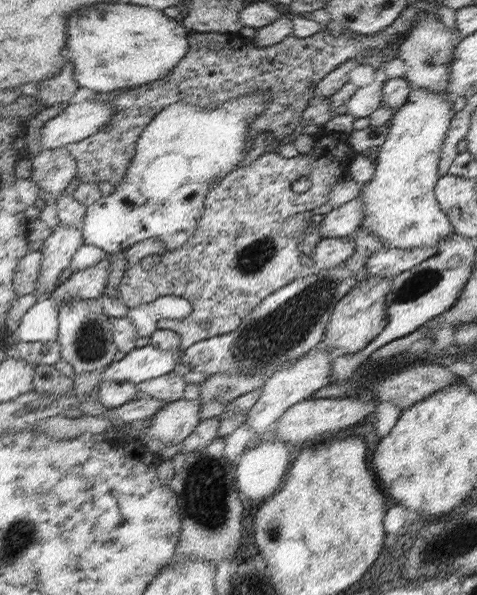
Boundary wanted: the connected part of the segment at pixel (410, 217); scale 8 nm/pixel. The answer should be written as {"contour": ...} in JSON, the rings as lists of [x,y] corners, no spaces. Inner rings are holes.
{"contour":[[[413,87],[407,102],[399,107],[390,119],[392,122],[382,151],[376,154],[379,157],[377,177],[372,184],[363,190],[363,199],[366,203],[365,220],[361,227],[379,233],[382,241],[387,242],[389,248],[425,248],[436,246],[439,240],[453,233],[453,225],[446,212],[443,212],[438,202],[434,188],[441,179],[438,176],[441,148],[444,145],[447,132],[454,126],[453,113],[454,98],[449,90],[429,91],[423,87]]]}

